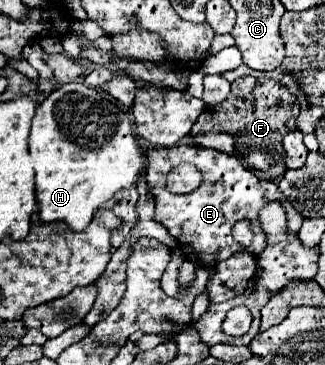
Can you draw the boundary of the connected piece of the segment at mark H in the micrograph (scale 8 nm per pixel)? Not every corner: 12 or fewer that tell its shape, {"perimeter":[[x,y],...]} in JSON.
{"perimeter":[[83,83],[37,105],[41,221],[83,231],[147,165],[127,113]]}

